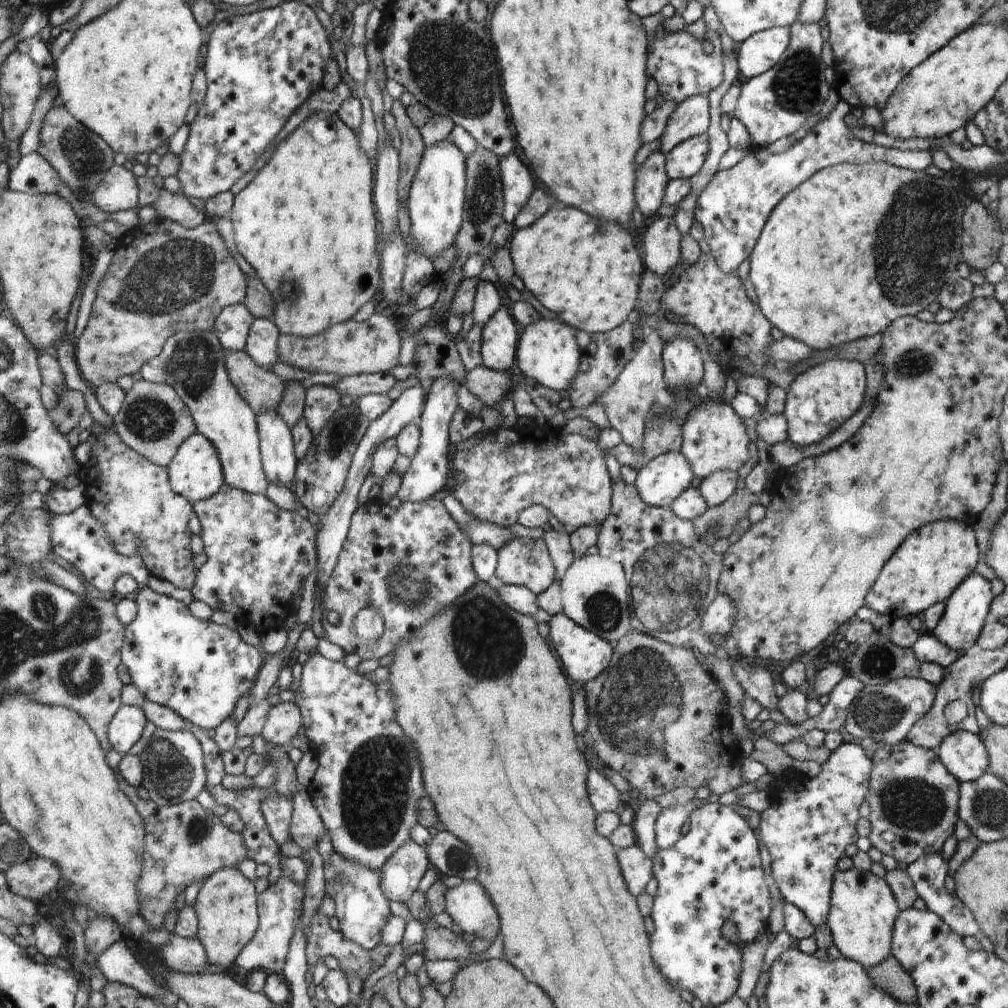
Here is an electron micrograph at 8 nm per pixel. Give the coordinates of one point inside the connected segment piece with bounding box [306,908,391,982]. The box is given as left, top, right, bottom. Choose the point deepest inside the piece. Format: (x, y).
(322, 940)

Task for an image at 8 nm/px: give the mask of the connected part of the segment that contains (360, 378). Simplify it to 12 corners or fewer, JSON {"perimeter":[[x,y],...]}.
{"perimeter":[[390,373],[340,378],[334,388],[356,400],[387,395],[396,382]]}

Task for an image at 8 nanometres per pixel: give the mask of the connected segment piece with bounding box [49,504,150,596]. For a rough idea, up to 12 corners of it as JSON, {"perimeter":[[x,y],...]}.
{"perimeter":[[86,504],[49,514],[53,551],[102,596],[130,575],[150,576],[140,555],[116,552]]}

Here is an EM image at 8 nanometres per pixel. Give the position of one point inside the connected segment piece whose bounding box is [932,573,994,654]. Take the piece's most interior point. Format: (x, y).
(967, 608)

